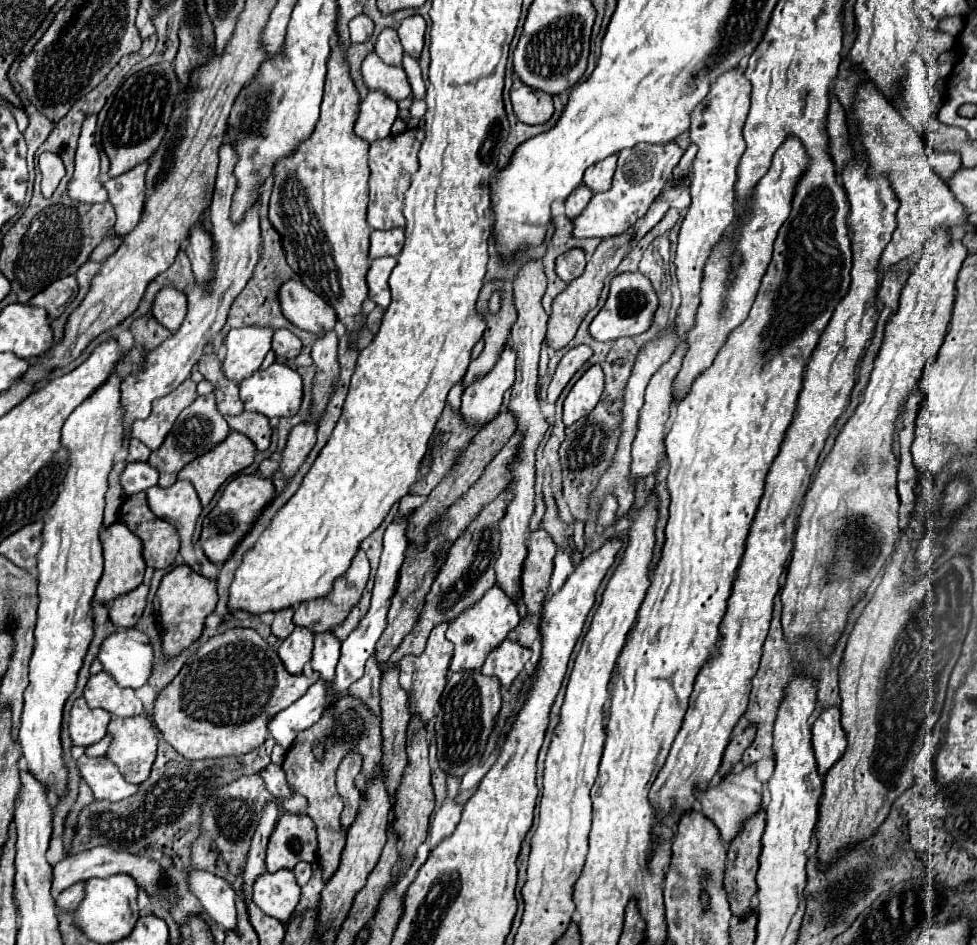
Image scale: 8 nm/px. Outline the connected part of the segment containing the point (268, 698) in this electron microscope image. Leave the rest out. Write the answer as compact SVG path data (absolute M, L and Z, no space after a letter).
M233 628L225 634L213 636L207 644L201 644L193 656L187 660L183 670L175 676L175 680L165 686L165 690L155 700L153 720L161 730L163 738L185 758L201 760L201 758L221 758L221 756L241 756L255 746L261 746L267 740L269 730L267 722L285 710L295 700L303 696L303 692L319 680L319 674L311 676L295 676L285 670L281 658L267 646L267 642L251 628Z

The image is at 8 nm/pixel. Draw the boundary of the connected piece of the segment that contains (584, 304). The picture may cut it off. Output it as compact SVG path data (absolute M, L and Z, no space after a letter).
M625 232L625 234L621 234L621 236L603 240L603 242L597 246L597 250L595 250L595 254L591 256L591 260L587 262L585 274L581 274L579 278L575 278L575 280L553 300L551 314L549 314L549 322L547 322L547 336L545 336L545 342L547 342L549 348L561 350L561 348L565 348L565 346L573 340L573 336L575 336L575 332L577 332L581 320L585 318L585 314L587 314L591 308L597 306L597 298L599 298L599 294L601 294L601 288L603 288L605 278L619 266L619 262L623 260L623 256L631 250L629 240L631 240L631 232Z

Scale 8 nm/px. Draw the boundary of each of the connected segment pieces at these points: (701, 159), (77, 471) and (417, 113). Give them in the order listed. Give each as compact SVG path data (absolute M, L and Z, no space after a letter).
M743 68L731 70L717 78L711 86L707 98L695 108L691 116L691 142L699 146L697 158L693 160L691 174L691 206L681 224L679 244L677 244L677 278L681 288L681 306L677 310L677 326L683 336L693 326L693 316L699 306L699 282L703 278L703 266L709 258L711 248L719 242L719 238L731 228L737 218L737 198L735 198L735 182L737 182L737 166L745 152L743 140L743 124L749 112L749 92L751 84L743 76Z
M137 346L129 348L117 362L113 374L67 418L61 430L61 444L69 452L69 468L63 490L51 506L43 526L43 546L37 554L39 610L35 628L35 648L29 662L29 686L19 728L19 742L27 770L47 784L49 792L61 796L67 784L67 768L61 758L61 718L63 704L75 690L77 672L93 638L91 598L103 574L99 528L103 522L107 476L113 468L115 452L123 444L123 404L119 384L127 374L141 370L145 354Z
M413 100L411 108L409 108L409 122L407 126L419 126L419 120L425 114L425 102L423 100Z

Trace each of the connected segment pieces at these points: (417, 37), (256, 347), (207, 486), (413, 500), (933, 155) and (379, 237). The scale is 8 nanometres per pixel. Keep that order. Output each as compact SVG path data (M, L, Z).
M415 14L411 18L405 18L401 22L401 26L397 28L399 38L401 38L401 46L407 54L411 54L411 58L419 60L421 50L423 50L423 36L425 36L425 20Z
M243 326L229 330L223 340L223 376L233 382L241 382L249 378L253 372L257 372L265 354L271 350L271 336L271 328L259 326Z
M229 432L229 436L227 436L223 442L219 442L219 446L215 446L215 450L209 450L207 454L203 454L203 456L195 458L193 462L189 462L189 464L179 472L179 478L181 478L181 480L189 480L189 482L195 486L201 504L207 506L207 504L211 502L211 498L215 496L215 492L219 490L219 486L221 486L227 478L231 478L233 474L237 474L237 472L241 472L243 468L247 468L247 466L253 464L255 452L257 452L257 448L255 448L255 444L253 444L247 436L243 436L243 434L239 434L239 432Z
M407 494L400 500L397 516L409 516L427 500L427 496Z
M929 152L929 164L947 182L961 168L961 156L955 152Z
M401 228L395 230L385 230L385 232L371 232L371 248L369 248L369 258L381 258L381 256L397 256L403 248L405 234Z

